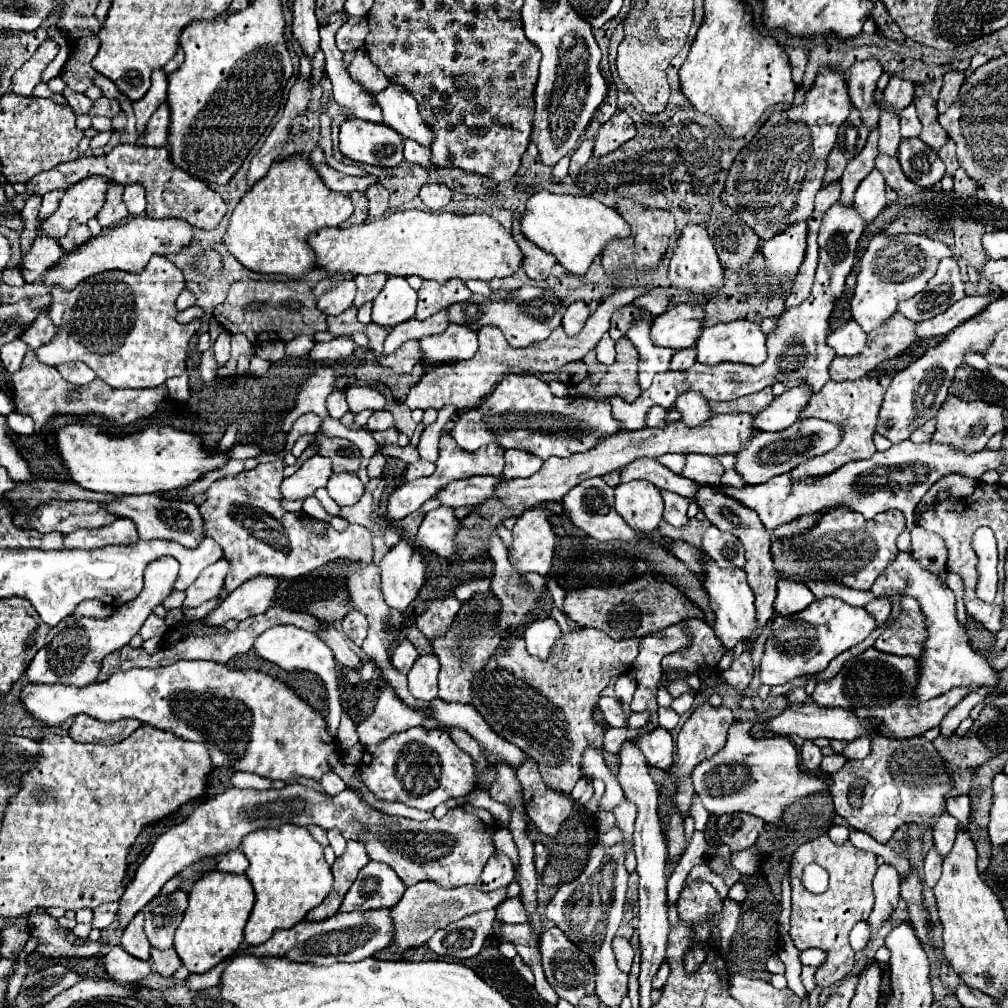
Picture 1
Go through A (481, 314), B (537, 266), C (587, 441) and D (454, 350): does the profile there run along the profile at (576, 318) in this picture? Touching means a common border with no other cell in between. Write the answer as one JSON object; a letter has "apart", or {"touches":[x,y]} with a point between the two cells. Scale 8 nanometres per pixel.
{"A":{"touches":[562,317]},"B":"apart","C":"apart","D":"apart"}

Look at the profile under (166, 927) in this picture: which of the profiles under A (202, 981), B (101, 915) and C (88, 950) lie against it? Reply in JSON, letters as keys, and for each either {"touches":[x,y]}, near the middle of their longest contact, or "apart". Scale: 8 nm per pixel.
{"A":"apart","B":"apart","C":"apart"}

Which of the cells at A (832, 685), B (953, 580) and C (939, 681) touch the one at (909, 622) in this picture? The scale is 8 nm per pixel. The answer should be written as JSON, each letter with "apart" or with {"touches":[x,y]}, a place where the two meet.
{"A":{"touches":[894,654]},"B":"apart","C":{"touches":[924,619]}}

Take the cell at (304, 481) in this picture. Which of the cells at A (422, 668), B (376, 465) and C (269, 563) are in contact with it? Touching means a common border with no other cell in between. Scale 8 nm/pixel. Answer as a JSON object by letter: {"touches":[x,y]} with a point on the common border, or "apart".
{"A":"apart","B":"apart","C":{"touches":[279,489]}}

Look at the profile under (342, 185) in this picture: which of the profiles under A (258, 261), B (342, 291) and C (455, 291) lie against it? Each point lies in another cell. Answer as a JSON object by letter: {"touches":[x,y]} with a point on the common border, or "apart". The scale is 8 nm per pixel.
{"A":{"touches":[325,183]},"B":"apart","C":"apart"}

